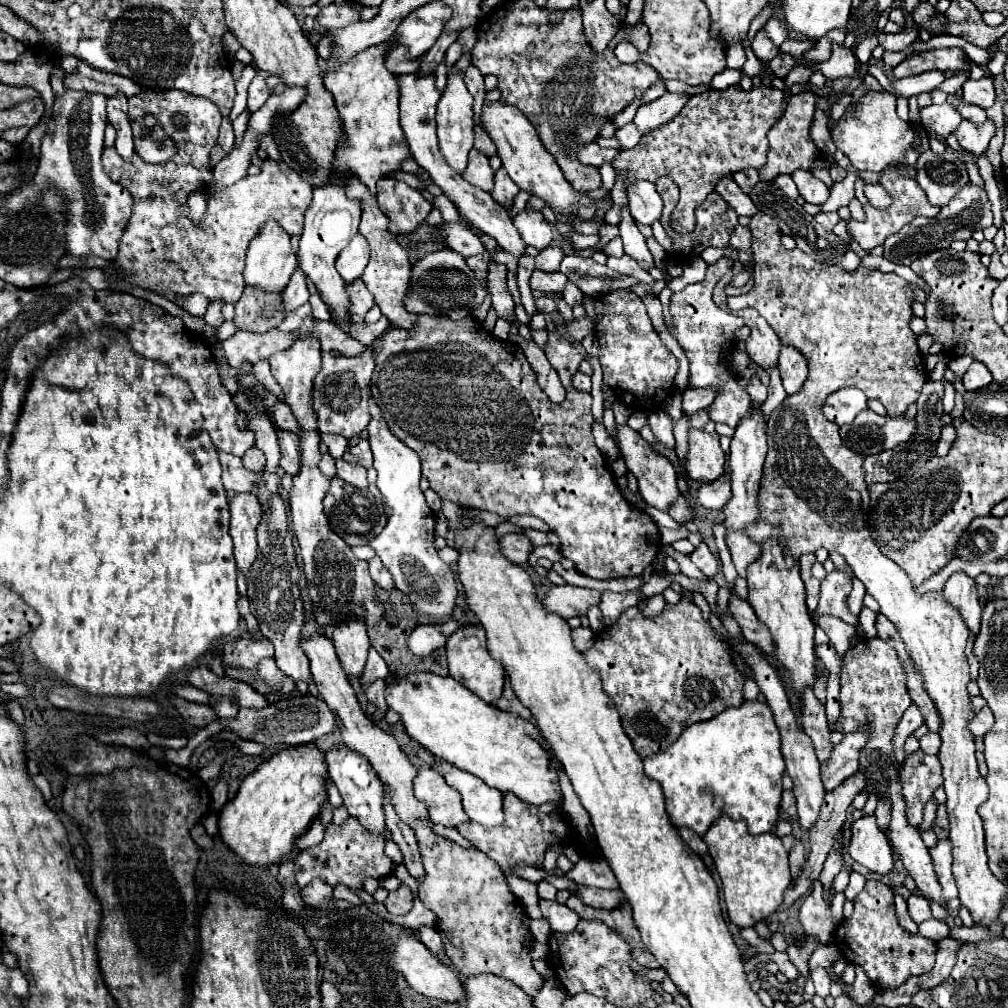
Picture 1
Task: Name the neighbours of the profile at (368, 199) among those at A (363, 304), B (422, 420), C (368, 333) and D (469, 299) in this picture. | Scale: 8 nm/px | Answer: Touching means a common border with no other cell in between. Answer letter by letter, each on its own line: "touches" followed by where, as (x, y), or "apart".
A: touches (368, 290)
B: touches (406, 328)
C: touches (388, 319)
D: touches (405, 294)

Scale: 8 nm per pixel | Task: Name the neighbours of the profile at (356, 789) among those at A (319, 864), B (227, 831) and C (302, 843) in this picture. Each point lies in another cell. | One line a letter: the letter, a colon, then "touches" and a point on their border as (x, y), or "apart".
A: touches (366, 827)
B: touches (326, 765)
C: apart

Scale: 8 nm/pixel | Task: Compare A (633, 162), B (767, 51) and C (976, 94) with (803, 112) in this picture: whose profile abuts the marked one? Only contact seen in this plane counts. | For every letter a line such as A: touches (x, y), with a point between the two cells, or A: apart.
A: touches (769, 144)
B: apart
C: apart

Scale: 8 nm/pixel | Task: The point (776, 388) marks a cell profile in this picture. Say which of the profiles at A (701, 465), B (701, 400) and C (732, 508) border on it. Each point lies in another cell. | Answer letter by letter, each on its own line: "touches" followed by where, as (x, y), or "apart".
A: apart
B: apart
C: touches (762, 412)

